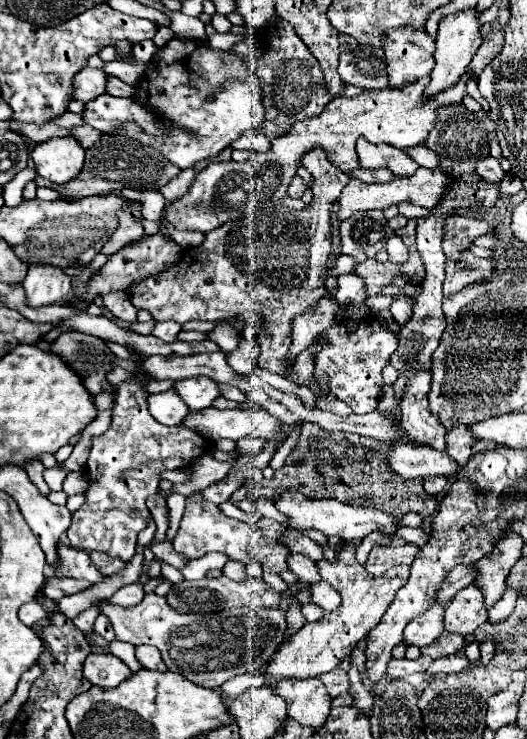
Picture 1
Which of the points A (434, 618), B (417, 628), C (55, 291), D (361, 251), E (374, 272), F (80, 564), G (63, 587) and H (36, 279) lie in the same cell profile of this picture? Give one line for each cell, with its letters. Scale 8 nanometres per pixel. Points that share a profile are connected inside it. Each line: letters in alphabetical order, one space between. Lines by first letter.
A B
C H
D
E
F
G

